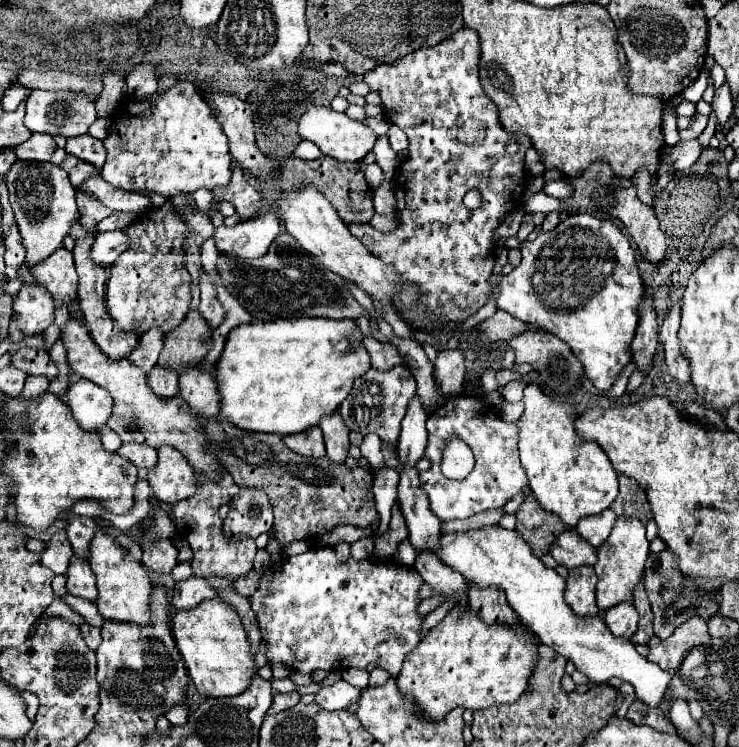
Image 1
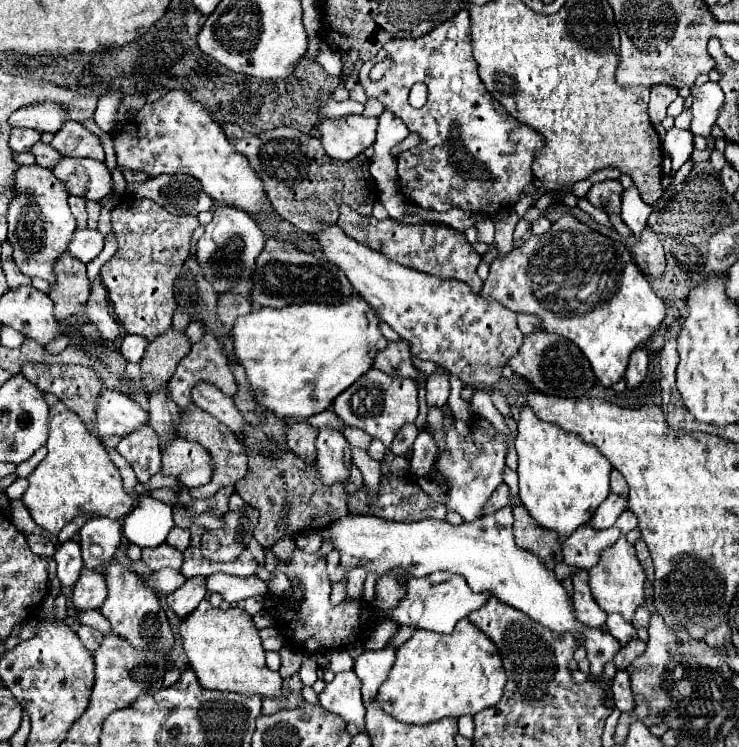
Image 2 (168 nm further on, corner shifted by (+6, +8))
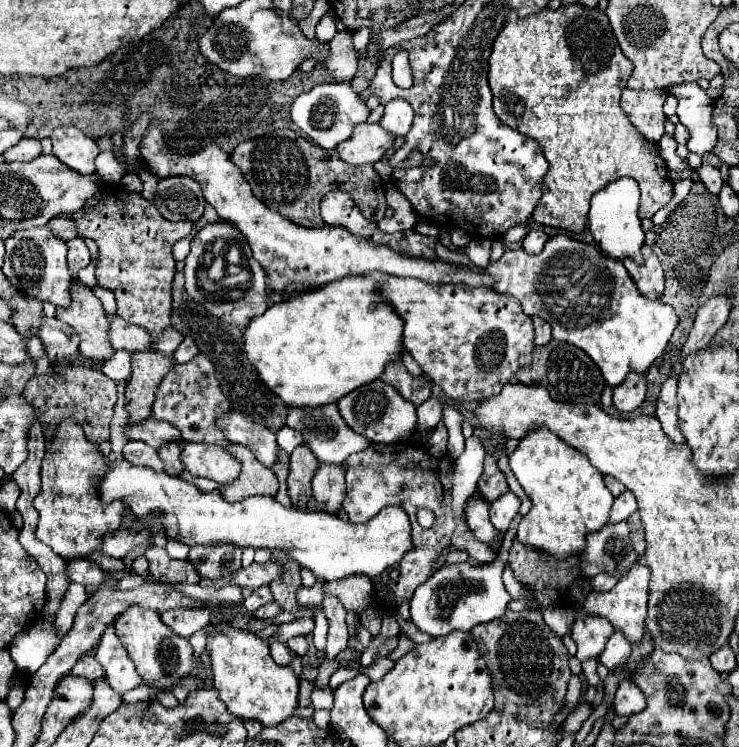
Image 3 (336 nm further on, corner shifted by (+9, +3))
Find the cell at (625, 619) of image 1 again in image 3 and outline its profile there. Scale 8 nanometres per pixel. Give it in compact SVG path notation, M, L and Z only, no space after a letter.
M615 630L611 634L611 638L607 640L607 646L605 646L603 654L599 656L599 662L605 664L607 668L615 670L619 664L627 662L629 656L631 656L631 644L629 644L629 640L619 630Z

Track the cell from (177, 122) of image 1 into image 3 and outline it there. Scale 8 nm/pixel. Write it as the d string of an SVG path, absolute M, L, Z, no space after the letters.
M151 120L147 126L139 152L147 170L157 178L169 176L189 176L199 182L203 190L203 198L217 210L223 220L233 222L241 234L247 238L253 258L269 272L269 286L275 292L281 292L291 282L309 284L313 288L323 286L327 282L339 280L351 274L365 272L383 272L393 276L411 276L423 282L435 284L467 284L467 286L491 286L491 278L485 272L483 276L475 274L471 268L459 268L447 262L431 262L425 258L411 258L399 252L393 252L389 246L377 246L365 238L357 238L349 234L345 228L325 226L325 228L301 228L291 220L283 218L275 210L269 210L261 200L253 196L249 182L241 174L239 166L233 164L231 156L225 154L219 146L205 146L197 154L173 154L173 150L165 150L165 138L161 138L161 128Z

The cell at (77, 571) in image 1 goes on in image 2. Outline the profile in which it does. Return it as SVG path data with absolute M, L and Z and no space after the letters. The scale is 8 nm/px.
M84 573L74 585L74 609L76 611L88 611L88 609L100 609L104 599L108 595L108 587L102 573Z

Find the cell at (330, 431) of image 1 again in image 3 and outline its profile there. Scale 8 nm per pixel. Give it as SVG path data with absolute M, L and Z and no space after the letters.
M319 464L319 470L313 476L313 498L317 504L329 512L337 514L345 498L345 466L343 464Z

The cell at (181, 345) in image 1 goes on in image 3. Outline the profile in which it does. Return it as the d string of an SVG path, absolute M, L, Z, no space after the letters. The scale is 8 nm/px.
M157 350L133 352L133 372L129 376L129 386L125 392L129 422L141 422L151 416L151 406L155 402L157 386L165 378L165 374L173 368L175 360L171 354L163 354Z

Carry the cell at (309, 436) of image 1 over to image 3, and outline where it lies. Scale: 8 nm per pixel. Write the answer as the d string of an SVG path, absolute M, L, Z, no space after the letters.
M297 446L291 452L291 466L289 466L289 476L287 476L287 486L289 486L289 496L295 508L305 508L307 500L311 498L311 478L317 472L319 462L311 454L309 446Z

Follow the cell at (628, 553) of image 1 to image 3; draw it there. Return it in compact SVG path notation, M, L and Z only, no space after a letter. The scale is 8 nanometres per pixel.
M635 564L635 566L631 566L631 570L627 574L621 576L621 580L609 592L591 590L577 614L603 616L613 624L613 628L621 630L629 642L641 642L643 628L645 628L645 616L647 616L647 584L649 584L649 568Z

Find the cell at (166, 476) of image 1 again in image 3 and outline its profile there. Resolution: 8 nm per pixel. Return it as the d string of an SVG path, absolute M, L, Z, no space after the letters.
M185 442L181 450L181 464L193 476L209 478L219 484L227 484L237 478L241 466L227 454L221 446L215 444L191 444Z

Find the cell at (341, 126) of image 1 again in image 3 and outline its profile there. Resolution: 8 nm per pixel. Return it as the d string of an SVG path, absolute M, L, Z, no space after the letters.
M361 124L355 126L353 136L341 142L335 150L341 160L349 162L351 166L373 164L385 156L385 152L393 146L395 136L385 132L379 124Z

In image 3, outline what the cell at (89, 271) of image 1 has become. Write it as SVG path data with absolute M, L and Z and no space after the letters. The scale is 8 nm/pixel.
M109 316L109 342L115 350L123 348L127 352L139 352L151 348L149 334L135 324L127 324L119 316Z

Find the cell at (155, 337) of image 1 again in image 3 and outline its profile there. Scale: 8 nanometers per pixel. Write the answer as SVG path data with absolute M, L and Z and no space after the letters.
M115 350L113 358L109 358L103 368L105 376L109 376L113 382L125 380L131 374L131 354L127 350Z

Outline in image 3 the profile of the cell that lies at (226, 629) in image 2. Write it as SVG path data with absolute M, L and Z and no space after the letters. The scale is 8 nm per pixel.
M217 618L213 624L213 632L207 634L207 654L213 670L213 688L217 690L219 698L227 704L227 710L243 720L259 720L263 726L275 726L289 718L297 708L297 692L299 692L299 678L289 666L277 666L269 656L269 644L245 630L233 628L225 618Z

